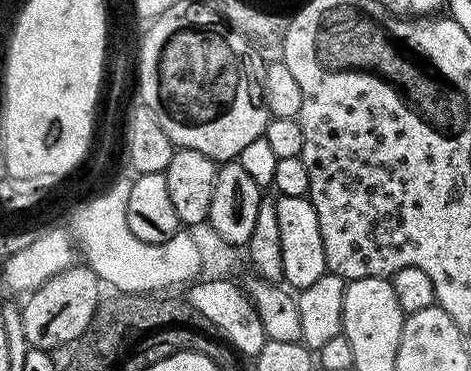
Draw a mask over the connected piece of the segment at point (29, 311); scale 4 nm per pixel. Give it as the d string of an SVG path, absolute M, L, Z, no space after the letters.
M72 266L53 274L21 304L28 345L35 350L56 350L62 344L74 345L89 327L100 306L99 288L99 275L86 266Z

